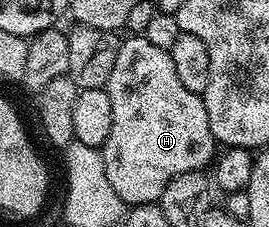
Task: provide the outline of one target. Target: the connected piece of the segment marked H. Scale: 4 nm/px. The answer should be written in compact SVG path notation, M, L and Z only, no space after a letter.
M142 37L124 38L119 45L117 61L105 90L113 105L113 129L109 129L109 141L101 148L104 159L105 177L117 193L120 201L131 207L146 203L158 203L165 185L181 173L203 171L216 158L217 144L213 129L209 129L209 113L203 104L203 96L185 89L177 77L171 52L157 49L148 39Z

